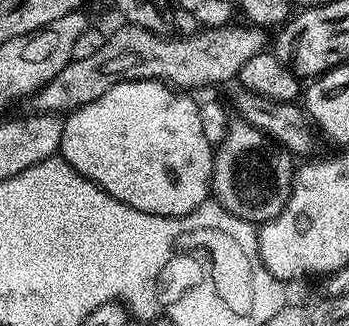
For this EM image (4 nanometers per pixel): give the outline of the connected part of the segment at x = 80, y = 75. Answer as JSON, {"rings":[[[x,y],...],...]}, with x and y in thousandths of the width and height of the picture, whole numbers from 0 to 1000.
{"rings":[[[713,67],[691,71],[630,74],[619,86],[582,83],[556,110],[521,110],[501,117],[504,123],[464,123],[476,117],[467,117],[456,101],[427,98],[387,74],[352,71],[350,86],[332,89],[327,101],[318,95],[307,107],[298,141],[287,141],[287,153],[275,153],[275,166],[264,166],[252,178],[203,184],[189,196],[183,215],[172,215],[172,227],[160,227],[160,239],[149,239],[149,252],[138,252],[112,282],[97,285],[92,316],[100,319],[100,334],[109,344],[198,350],[215,331],[287,301],[287,288],[298,288],[315,273],[321,239],[330,248],[461,245],[484,252],[513,276],[556,276],[544,270],[579,270],[587,258],[648,258],[656,245],[662,252],[679,248],[696,202],[719,178],[734,178],[734,166],[765,156],[768,147],[768,123],[762,135],[765,89],[734,86]]]}

